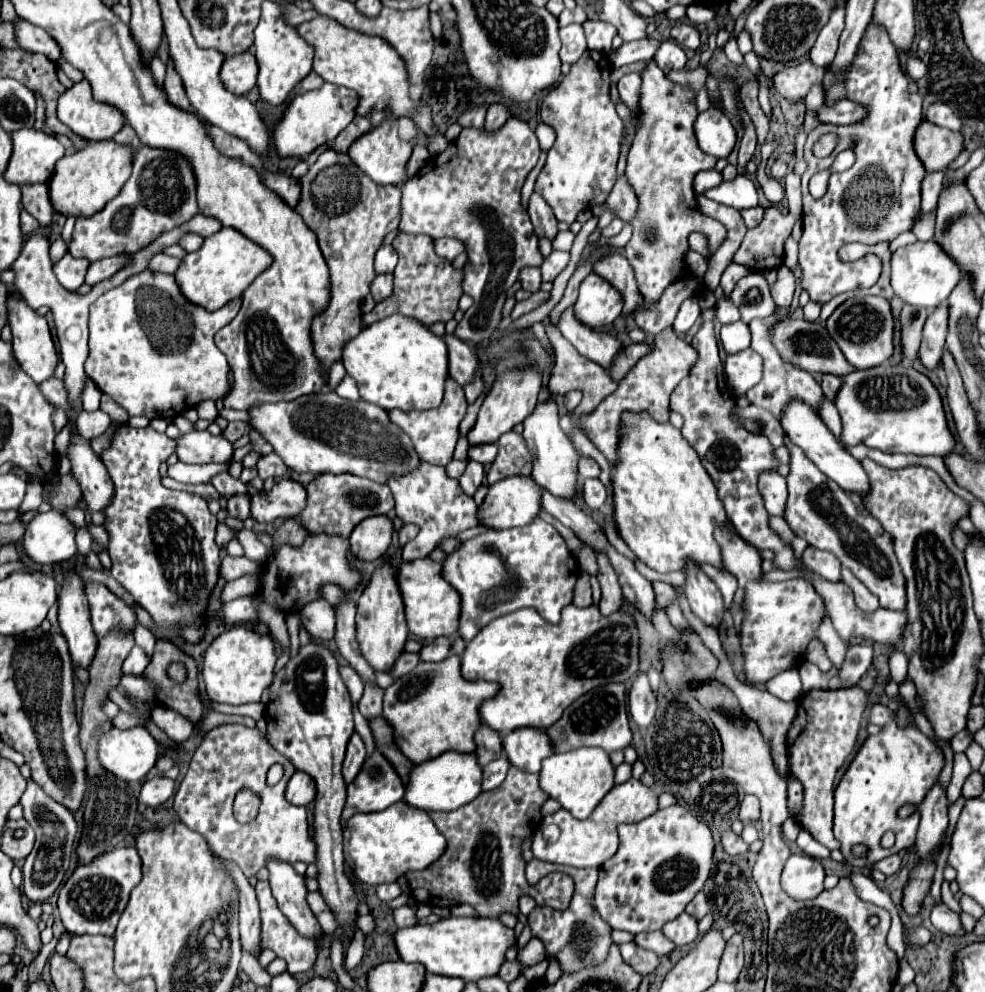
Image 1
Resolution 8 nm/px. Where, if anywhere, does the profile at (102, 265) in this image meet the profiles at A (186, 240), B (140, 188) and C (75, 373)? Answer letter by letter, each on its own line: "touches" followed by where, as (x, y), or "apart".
A: apart
B: touches (107, 256)
C: touches (107, 279)

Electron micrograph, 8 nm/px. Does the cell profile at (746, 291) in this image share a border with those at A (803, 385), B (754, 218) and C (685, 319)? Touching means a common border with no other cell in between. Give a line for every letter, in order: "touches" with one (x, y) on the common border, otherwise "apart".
A: touches (761, 317)
B: apart
C: apart

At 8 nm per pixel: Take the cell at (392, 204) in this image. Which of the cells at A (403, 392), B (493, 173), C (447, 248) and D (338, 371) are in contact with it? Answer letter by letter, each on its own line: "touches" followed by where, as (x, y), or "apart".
A: touches (347, 341)
B: touches (399, 206)
C: apart
D: touches (332, 365)

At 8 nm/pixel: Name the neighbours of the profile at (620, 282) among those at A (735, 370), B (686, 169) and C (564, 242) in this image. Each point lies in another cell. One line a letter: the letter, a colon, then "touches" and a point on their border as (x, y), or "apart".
A: apart
B: touches (633, 272)
C: apart

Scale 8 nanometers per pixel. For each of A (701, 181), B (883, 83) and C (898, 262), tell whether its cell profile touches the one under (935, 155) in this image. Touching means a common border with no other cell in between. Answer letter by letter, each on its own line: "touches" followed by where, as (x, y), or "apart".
A: apart
B: touches (914, 148)
C: apart

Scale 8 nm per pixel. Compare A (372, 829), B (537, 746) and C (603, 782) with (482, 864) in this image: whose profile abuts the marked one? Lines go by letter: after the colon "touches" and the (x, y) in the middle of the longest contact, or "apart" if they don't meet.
A: touches (440, 854)
B: touches (522, 769)
C: touches (540, 786)

